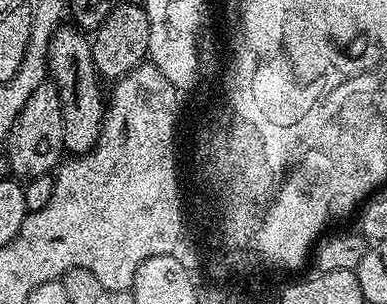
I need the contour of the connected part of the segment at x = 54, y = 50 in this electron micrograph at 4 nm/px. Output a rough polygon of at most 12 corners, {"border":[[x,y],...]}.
{"border":[[55,28],[47,73],[61,101],[64,148],[92,151],[105,99],[91,39]]}

